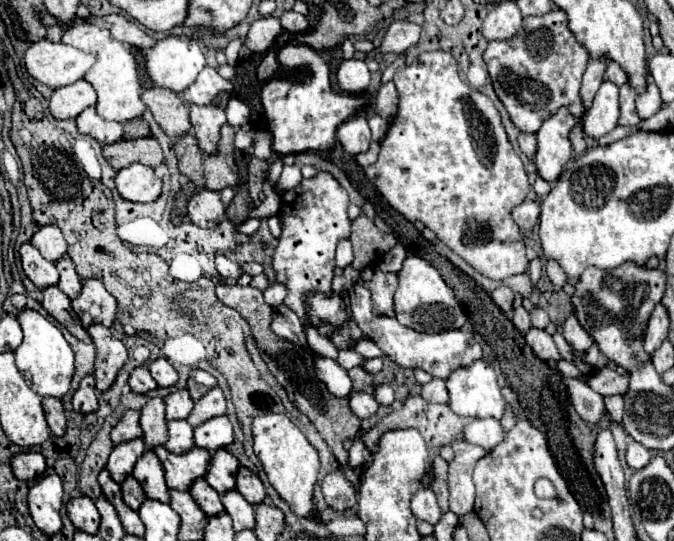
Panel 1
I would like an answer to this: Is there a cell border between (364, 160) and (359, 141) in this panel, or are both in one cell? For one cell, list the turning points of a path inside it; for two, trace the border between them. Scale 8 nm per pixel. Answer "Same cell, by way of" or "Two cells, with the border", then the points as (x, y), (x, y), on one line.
Two cells, with the border (355, 157), (357, 155), (360, 155), (362, 152), (367, 152), (371, 148), (371, 143), (373, 142)

